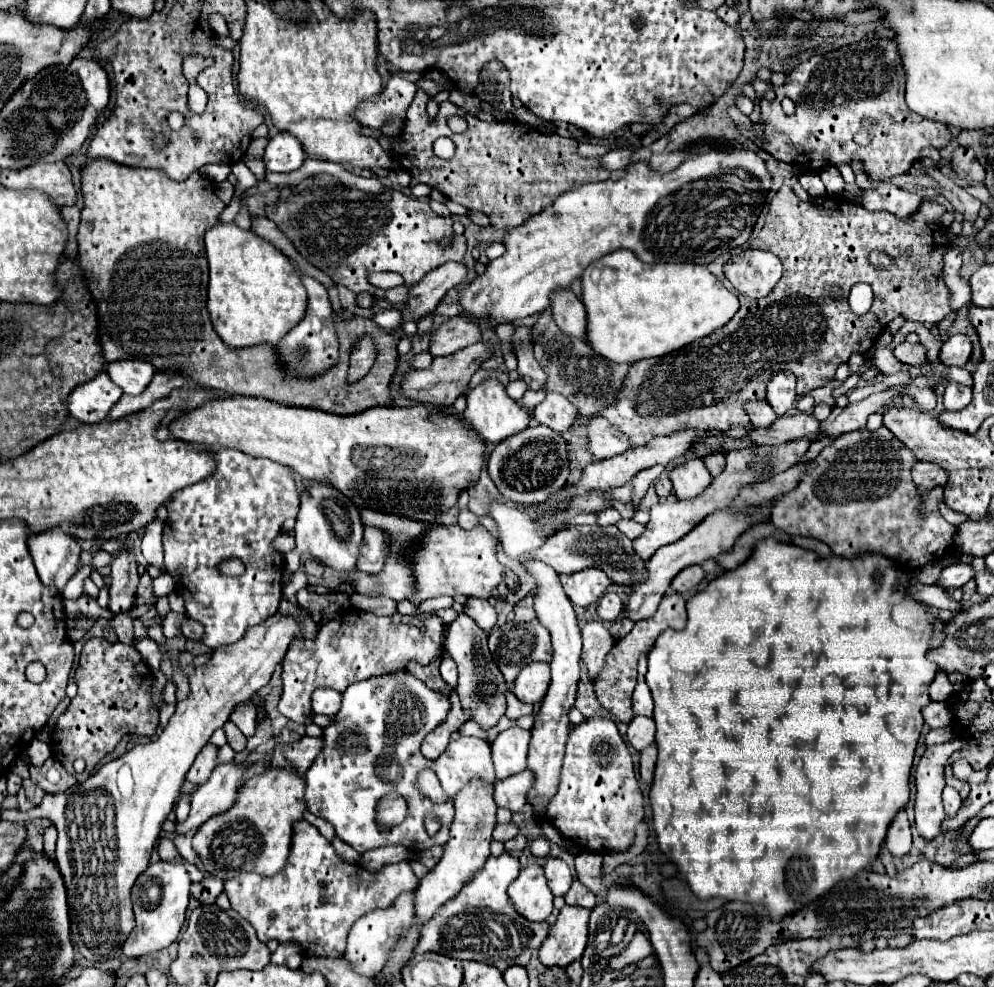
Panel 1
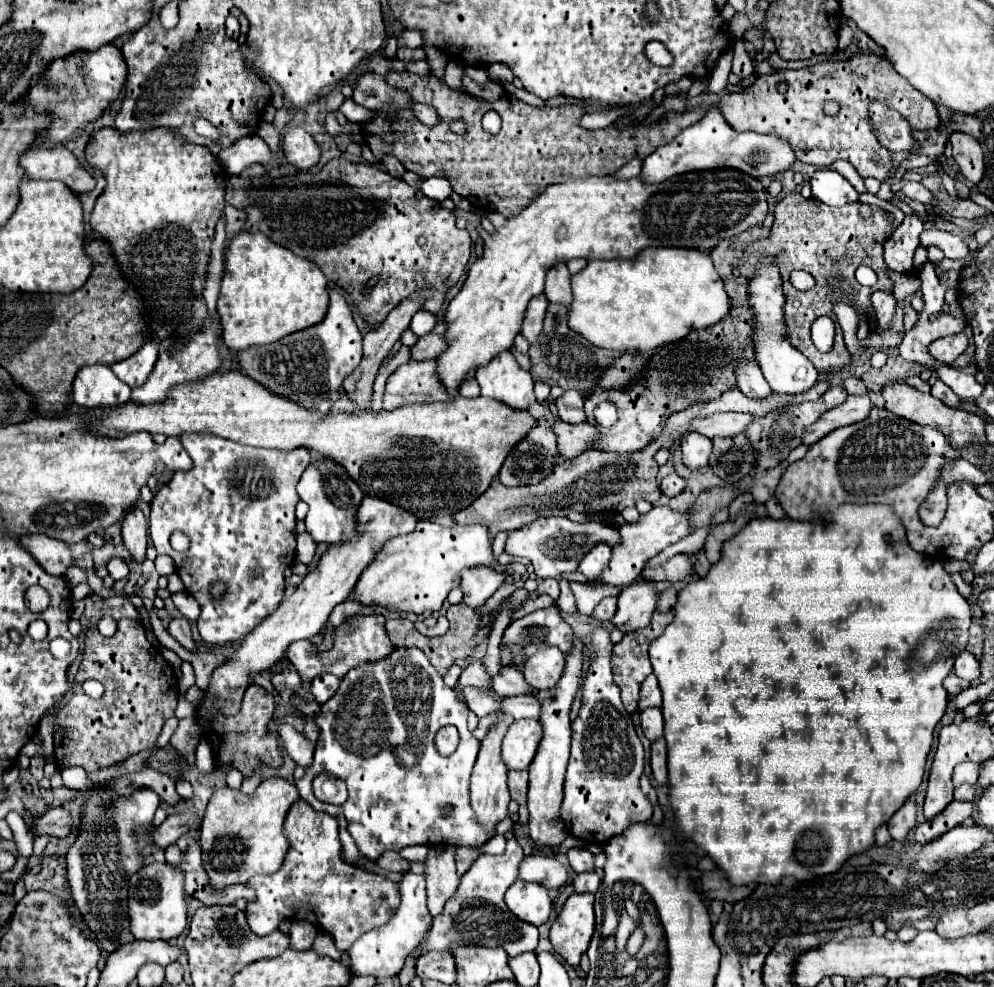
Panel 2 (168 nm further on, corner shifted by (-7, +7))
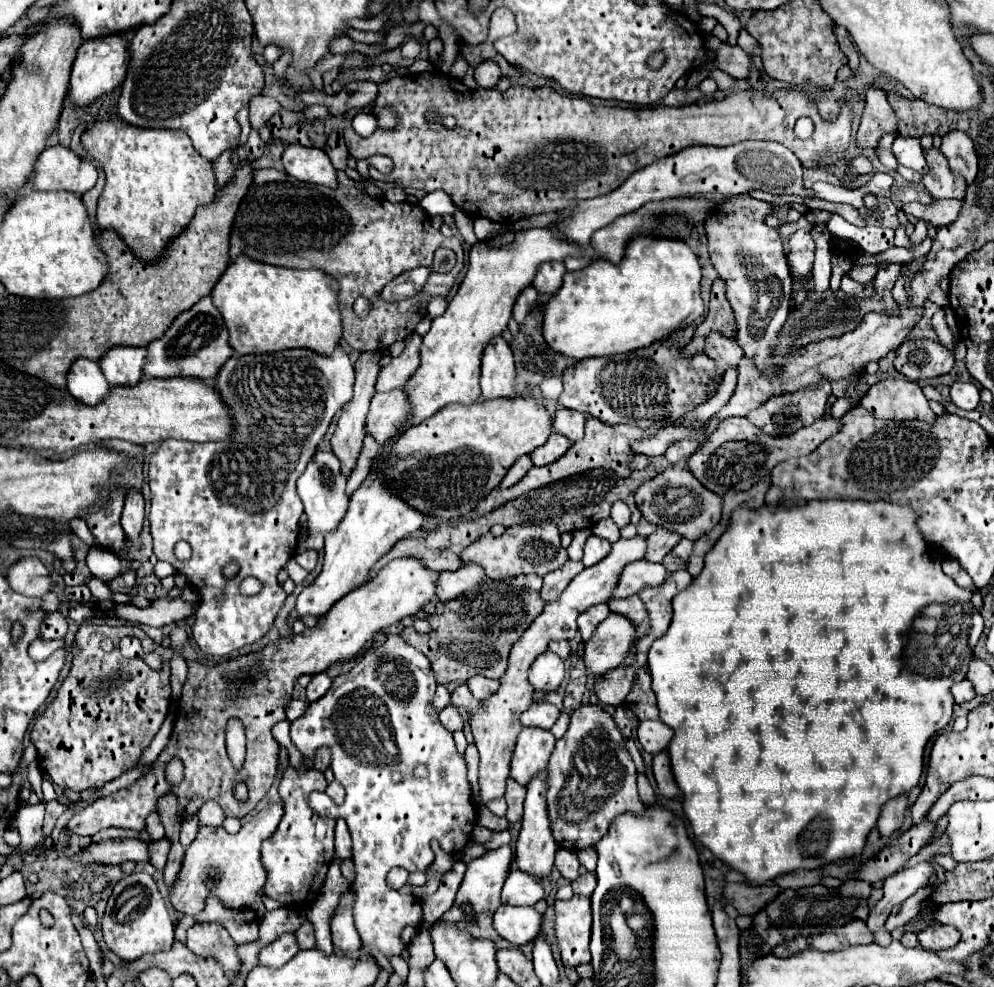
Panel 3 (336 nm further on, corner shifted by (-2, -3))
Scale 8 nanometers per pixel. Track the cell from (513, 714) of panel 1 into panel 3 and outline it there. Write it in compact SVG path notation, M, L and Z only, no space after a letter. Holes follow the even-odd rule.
M473 676L465 684L469 686L473 698L477 698L477 700L489 698L499 688L499 680L491 680L491 678L485 678L485 676Z

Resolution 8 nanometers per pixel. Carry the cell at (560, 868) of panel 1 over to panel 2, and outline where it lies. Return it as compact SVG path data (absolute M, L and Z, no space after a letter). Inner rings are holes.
M526 856L520 864L520 876L526 882L540 882L546 888L564 888L568 884L568 870L550 856Z

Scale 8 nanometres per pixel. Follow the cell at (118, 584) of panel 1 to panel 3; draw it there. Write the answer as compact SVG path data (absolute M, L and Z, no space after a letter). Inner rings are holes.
M129 488L127 496L125 496L123 514L121 514L121 524L123 524L123 530L129 540L135 540L139 536L143 518L145 518L145 498L139 490Z

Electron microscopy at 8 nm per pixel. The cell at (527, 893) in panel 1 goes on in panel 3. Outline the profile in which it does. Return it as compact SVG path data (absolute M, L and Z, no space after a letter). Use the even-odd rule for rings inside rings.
M501 904L493 916L493 928L497 930L497 934L515 946L523 946L535 940L539 926L541 914L531 906Z

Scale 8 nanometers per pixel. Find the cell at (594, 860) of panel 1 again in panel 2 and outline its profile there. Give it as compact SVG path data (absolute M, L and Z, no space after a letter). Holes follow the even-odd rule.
M568 850L568 860L570 860L570 866L574 872L592 872L596 870L594 866L594 854L588 852L588 850Z

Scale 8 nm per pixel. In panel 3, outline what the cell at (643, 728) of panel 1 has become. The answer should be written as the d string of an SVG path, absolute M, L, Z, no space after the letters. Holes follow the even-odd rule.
M645 720L639 724L637 740L641 748L649 754L663 752L669 746L671 738L673 738L673 730L669 730L667 724L663 724L661 720Z

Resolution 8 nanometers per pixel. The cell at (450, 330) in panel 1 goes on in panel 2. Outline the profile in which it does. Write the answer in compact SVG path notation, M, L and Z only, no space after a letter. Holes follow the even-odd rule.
M440 320L432 332L428 332L426 336L418 338L418 342L412 346L412 358L416 360L426 360L426 358L436 358L440 356L448 342L446 342L446 322Z

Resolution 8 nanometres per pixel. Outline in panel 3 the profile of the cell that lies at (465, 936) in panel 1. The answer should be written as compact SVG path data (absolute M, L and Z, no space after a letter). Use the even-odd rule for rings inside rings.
M501 846L497 850L485 852L483 856L471 860L467 864L467 872L465 872L465 878L457 892L455 904L451 906L449 912L443 914L441 920L457 924L461 930L469 932L473 938L487 938L487 940L501 944L501 938L493 928L493 914L501 906L501 888L503 888L505 874L507 874L511 862L513 862L513 854L511 854L509 846Z

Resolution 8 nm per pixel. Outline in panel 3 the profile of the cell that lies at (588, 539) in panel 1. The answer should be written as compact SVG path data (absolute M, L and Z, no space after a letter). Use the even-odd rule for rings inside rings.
M553 522L515 524L505 528L501 536L493 536L491 532L481 536L481 540L473 542L469 548L465 548L465 552L461 552L461 562L481 566L491 580L515 578L519 574L545 576L567 562L567 550L561 546L559 530Z

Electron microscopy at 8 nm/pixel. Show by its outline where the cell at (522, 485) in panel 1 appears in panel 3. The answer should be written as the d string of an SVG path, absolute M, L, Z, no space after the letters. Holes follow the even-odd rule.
M521 456L511 468L509 468L509 472L505 474L505 478L503 478L503 482L499 484L499 488L511 488L511 486L515 486L525 474L527 474L527 470L531 468L533 464L531 464L531 458L529 456Z

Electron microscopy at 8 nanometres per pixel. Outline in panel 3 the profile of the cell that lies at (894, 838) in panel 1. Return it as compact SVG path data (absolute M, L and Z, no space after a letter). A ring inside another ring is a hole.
M897 796L883 804L879 820L877 820L877 828L879 828L881 836L889 838L893 832L897 832L901 828L905 810L907 810L907 796Z

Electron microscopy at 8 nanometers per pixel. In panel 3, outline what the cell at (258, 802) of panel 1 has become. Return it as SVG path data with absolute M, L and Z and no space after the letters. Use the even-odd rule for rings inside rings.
M271 804L257 812L247 824L241 826L237 834L227 834L219 828L201 828L195 842L187 846L183 856L183 866L177 874L177 880L169 892L169 900L177 912L199 914L205 906L207 894L215 894L229 908L257 908L261 916L265 914L263 904L255 904L257 896L267 880L267 872L261 864L261 842L269 838L283 816L281 804Z

